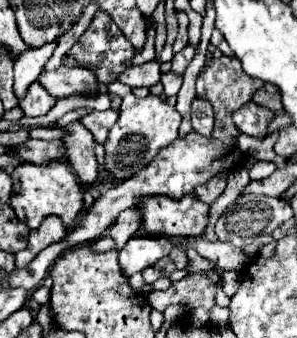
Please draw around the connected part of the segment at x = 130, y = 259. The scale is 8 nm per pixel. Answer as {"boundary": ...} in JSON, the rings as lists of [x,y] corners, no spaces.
{"boundary":[[[134,236],[118,252],[126,276],[142,272],[146,266],[154,264],[158,258],[168,254],[170,254],[170,240],[166,236]]]}

